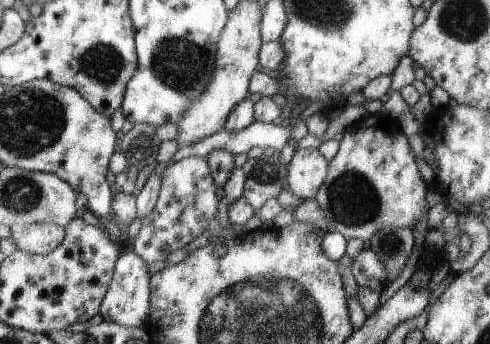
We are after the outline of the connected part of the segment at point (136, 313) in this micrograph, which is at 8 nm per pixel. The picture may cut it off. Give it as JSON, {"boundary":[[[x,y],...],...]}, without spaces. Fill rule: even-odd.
{"boundary":[[[123,253],[115,261],[113,274],[101,304],[99,315],[104,321],[111,321],[124,327],[144,328],[149,312],[149,279],[151,267],[135,253]]]}

